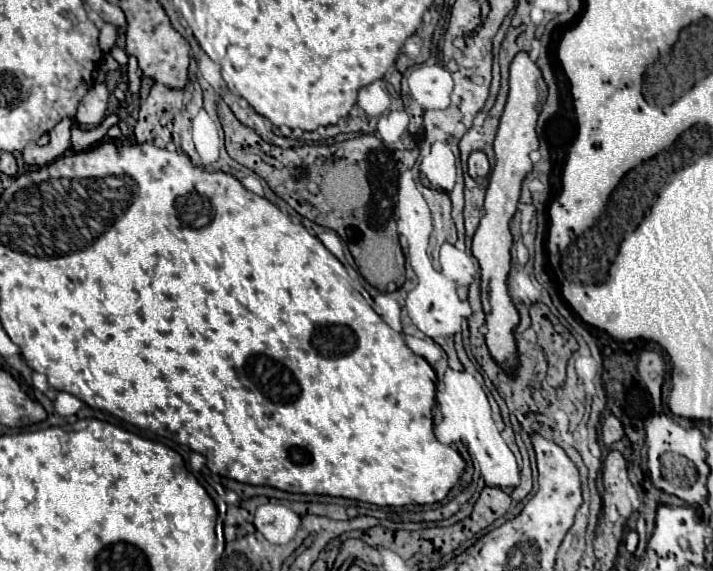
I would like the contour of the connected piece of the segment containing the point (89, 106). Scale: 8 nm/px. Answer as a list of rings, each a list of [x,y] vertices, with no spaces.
[[[105,83],[93,85],[93,89],[85,95],[85,99],[79,105],[77,121],[81,125],[99,125],[107,111],[107,97],[109,97],[109,89]]]

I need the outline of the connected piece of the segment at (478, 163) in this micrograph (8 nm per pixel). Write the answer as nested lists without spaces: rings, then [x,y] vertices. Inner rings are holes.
[[[475,151],[469,155],[467,159],[467,171],[473,179],[483,179],[489,175],[489,161],[487,161],[487,155],[481,153],[481,151]]]

